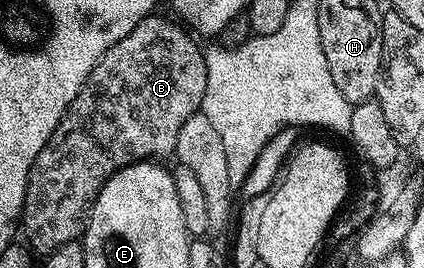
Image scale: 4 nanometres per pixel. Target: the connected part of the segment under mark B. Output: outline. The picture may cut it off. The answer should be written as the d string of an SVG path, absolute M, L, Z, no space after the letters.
M157 17L139 20L134 30L127 32L119 44L112 46L98 60L91 76L87 76L83 88L79 88L75 100L71 100L59 120L51 140L47 140L43 152L35 156L19 223L34 251L48 252L68 242L78 241L86 229L89 210L105 181L116 170L122 170L132 162L165 160L161 158L168 154L170 157L177 149L179 128L187 124L192 114L201 110L207 88L205 50L197 47L198 39L184 25Z

